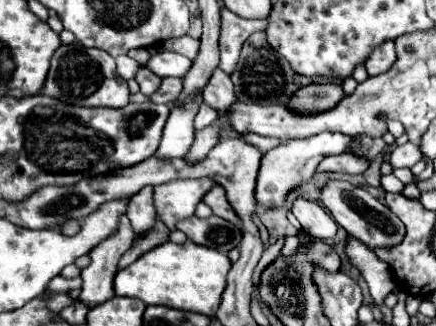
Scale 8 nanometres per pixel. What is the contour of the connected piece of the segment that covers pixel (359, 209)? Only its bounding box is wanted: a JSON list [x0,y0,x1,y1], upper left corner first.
[321,181,405,251]

